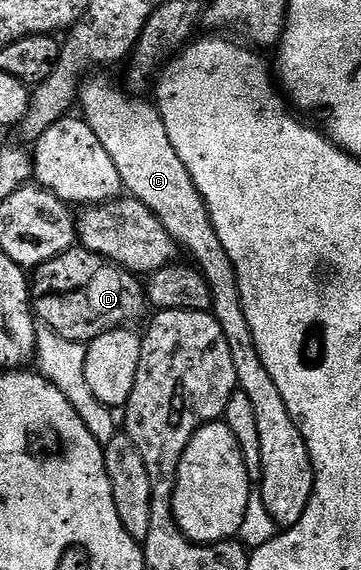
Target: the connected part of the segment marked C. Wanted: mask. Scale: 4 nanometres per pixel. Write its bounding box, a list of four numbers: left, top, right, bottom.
[77,74,315,530]

